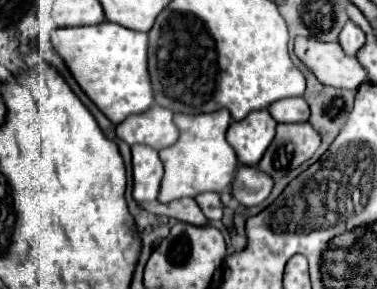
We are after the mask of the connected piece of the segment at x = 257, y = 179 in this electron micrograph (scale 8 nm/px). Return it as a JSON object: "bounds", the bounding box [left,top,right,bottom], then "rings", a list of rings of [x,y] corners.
{"bounds":[233,167,273,205],"rings":[[[239,167],[233,181],[233,197],[245,205],[261,205],[273,189],[273,179],[257,167]]]}

